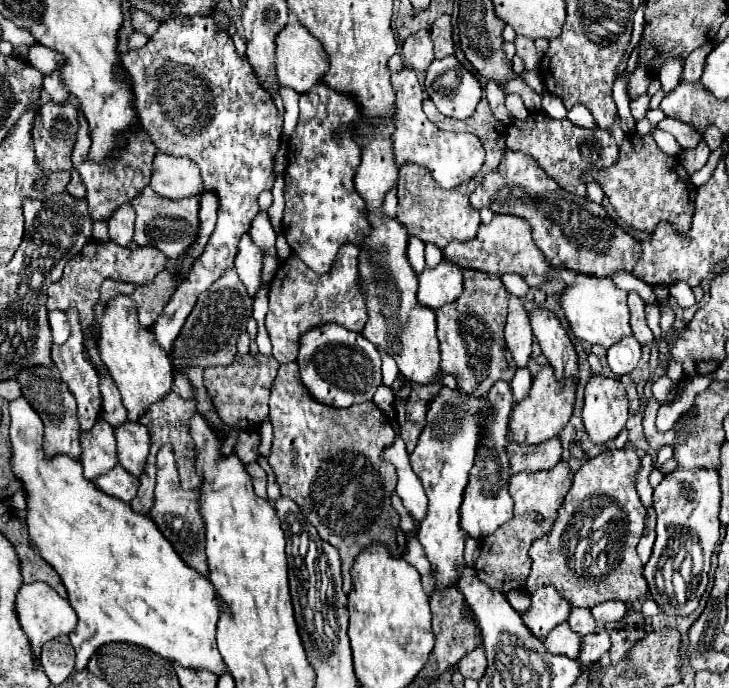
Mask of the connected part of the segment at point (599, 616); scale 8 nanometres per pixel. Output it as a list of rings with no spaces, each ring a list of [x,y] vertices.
[[[604,602],[592,608],[592,616],[596,620],[598,630],[604,628],[608,622],[618,622],[626,614],[626,604],[624,602]]]

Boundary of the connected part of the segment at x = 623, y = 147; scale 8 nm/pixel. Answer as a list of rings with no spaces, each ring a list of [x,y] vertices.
[[[628,134],[620,144],[620,158],[616,164],[604,170],[592,170],[582,180],[598,180],[618,216],[634,230],[652,234],[660,222],[672,224],[678,236],[686,236],[690,230],[694,204],[688,196],[688,182],[678,174],[678,158],[664,154],[650,134]]]

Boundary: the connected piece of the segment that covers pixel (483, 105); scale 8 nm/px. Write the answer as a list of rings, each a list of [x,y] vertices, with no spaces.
[[[428,98],[424,100],[424,112],[426,112],[426,116],[428,116],[434,124],[438,124],[438,128],[442,128],[442,130],[452,130],[452,132],[476,132],[476,134],[482,138],[482,142],[486,144],[486,166],[482,168],[482,172],[492,172],[492,170],[498,166],[498,162],[500,162],[504,150],[500,148],[500,132],[498,132],[498,128],[496,128],[496,118],[494,118],[492,108],[490,108],[490,104],[488,104],[486,98],[480,100],[476,112],[474,112],[470,118],[466,118],[466,120],[456,120],[456,118],[444,116],[444,114],[432,104],[432,100],[428,100]]]

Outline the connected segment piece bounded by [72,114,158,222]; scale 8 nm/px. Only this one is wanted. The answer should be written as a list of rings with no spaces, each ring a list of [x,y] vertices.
[[[80,114],[80,130],[78,130],[78,140],[72,152],[72,162],[74,168],[78,170],[82,184],[86,188],[86,202],[88,202],[88,214],[94,222],[100,220],[108,220],[112,216],[112,212],[124,204],[130,202],[132,196],[140,194],[148,184],[150,184],[150,174],[152,174],[152,160],[154,154],[158,152],[158,148],[150,142],[150,138],[146,136],[146,132],[140,130],[132,130],[128,136],[128,146],[122,150],[118,160],[106,160],[106,162],[90,162],[88,160],[88,150],[90,150],[90,132],[88,132],[88,124],[84,120],[84,116]]]

